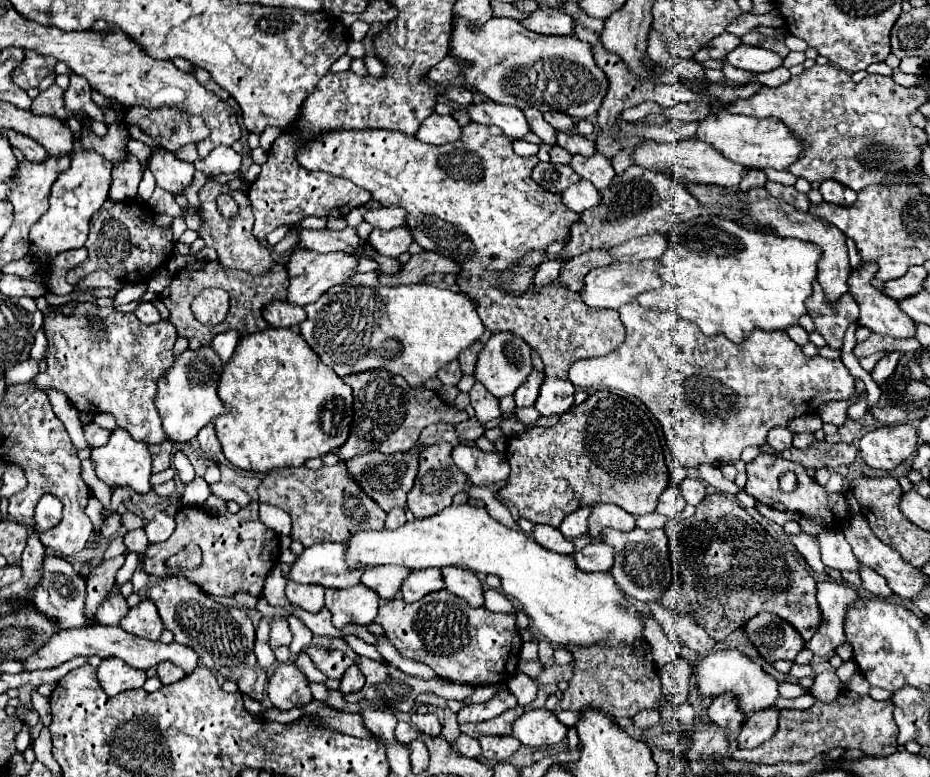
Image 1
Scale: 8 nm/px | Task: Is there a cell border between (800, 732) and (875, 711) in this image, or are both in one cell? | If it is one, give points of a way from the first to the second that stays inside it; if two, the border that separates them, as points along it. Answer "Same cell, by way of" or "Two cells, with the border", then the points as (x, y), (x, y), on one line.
Same cell, by way of (834, 715)

